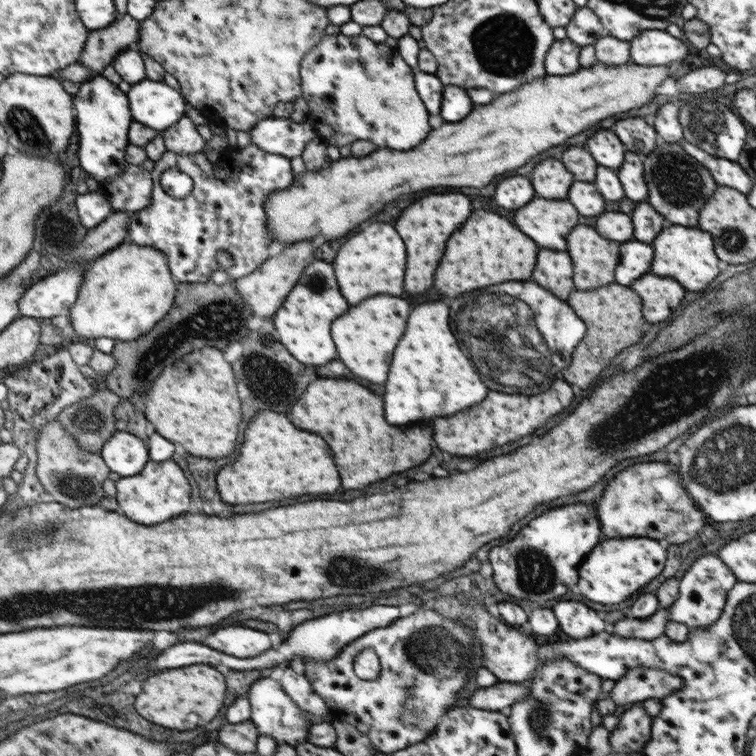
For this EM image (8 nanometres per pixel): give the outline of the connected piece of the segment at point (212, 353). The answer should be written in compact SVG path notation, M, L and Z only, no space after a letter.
M202 348L166 366L164 372L154 380L146 396L144 410L146 418L154 422L154 428L160 436L172 442L180 442L192 456L222 458L236 448L242 420L240 398L236 392L234 372L230 364L224 362L224 354L218 348Z

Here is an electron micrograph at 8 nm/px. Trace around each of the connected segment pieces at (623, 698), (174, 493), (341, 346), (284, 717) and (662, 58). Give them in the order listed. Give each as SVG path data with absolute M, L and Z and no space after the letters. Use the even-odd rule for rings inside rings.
M659 668L629 670L626 676L616 680L608 697L617 705L631 706L651 698L664 698L682 688L681 677L674 676Z
M166 460L162 464L150 462L150 468L146 468L142 476L120 477L115 486L118 490L118 506L122 508L122 512L126 512L126 516L130 516L130 520L138 520L138 524L152 526L166 522L188 512L190 506L190 484L180 466L172 460Z
M372 296L362 300L362 304L352 306L344 316L334 320L332 324L332 338L338 348L338 358L356 376L376 384L384 384L390 370L392 352L406 330L410 310L410 304L396 296Z
M270 677L262 680L256 679L248 690L249 703L251 704L251 717L260 735L274 737L278 743L295 747L297 744L308 743L309 728L312 723L304 719L302 709L296 706L292 699L282 690L281 684Z
M642 30L631 41L632 60L640 66L666 66L688 56L686 44L664 30ZM642 32L642 34L640 34Z

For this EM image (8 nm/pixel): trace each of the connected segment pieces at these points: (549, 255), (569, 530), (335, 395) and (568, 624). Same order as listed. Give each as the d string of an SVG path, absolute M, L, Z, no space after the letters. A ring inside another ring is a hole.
M540 250L536 256L536 268L532 274L536 284L550 290L556 296L568 296L574 290L572 284L572 260L568 252Z
M576 502L566 508L554 508L534 518L506 544L490 550L493 581L514 599L530 600L538 606L552 604L552 600L568 594L568 590L578 582L578 564L588 552L592 552L600 538L602 530L594 506Z
M324 378L310 384L292 408L292 422L302 430L324 436L332 448L342 486L346 490L358 490L390 474L414 468L426 462L432 454L430 428L400 426L400 430L398 426L390 426L384 418L382 396L352 380ZM402 432L406 432L406 436Z
M558 602L554 608L554 614L560 622L562 632L566 632L572 638L587 638L599 634L604 630L604 620L586 604L582 602Z

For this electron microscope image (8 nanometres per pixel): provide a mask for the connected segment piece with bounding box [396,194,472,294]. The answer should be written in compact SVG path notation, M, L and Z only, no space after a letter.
M432 194L432 196L420 198L418 202L414 202L402 212L402 216L396 222L396 230L408 248L404 288L410 294L422 294L426 288L432 286L432 278L444 254L446 240L450 238L452 232L456 232L466 222L470 212L472 212L470 200L464 194Z

